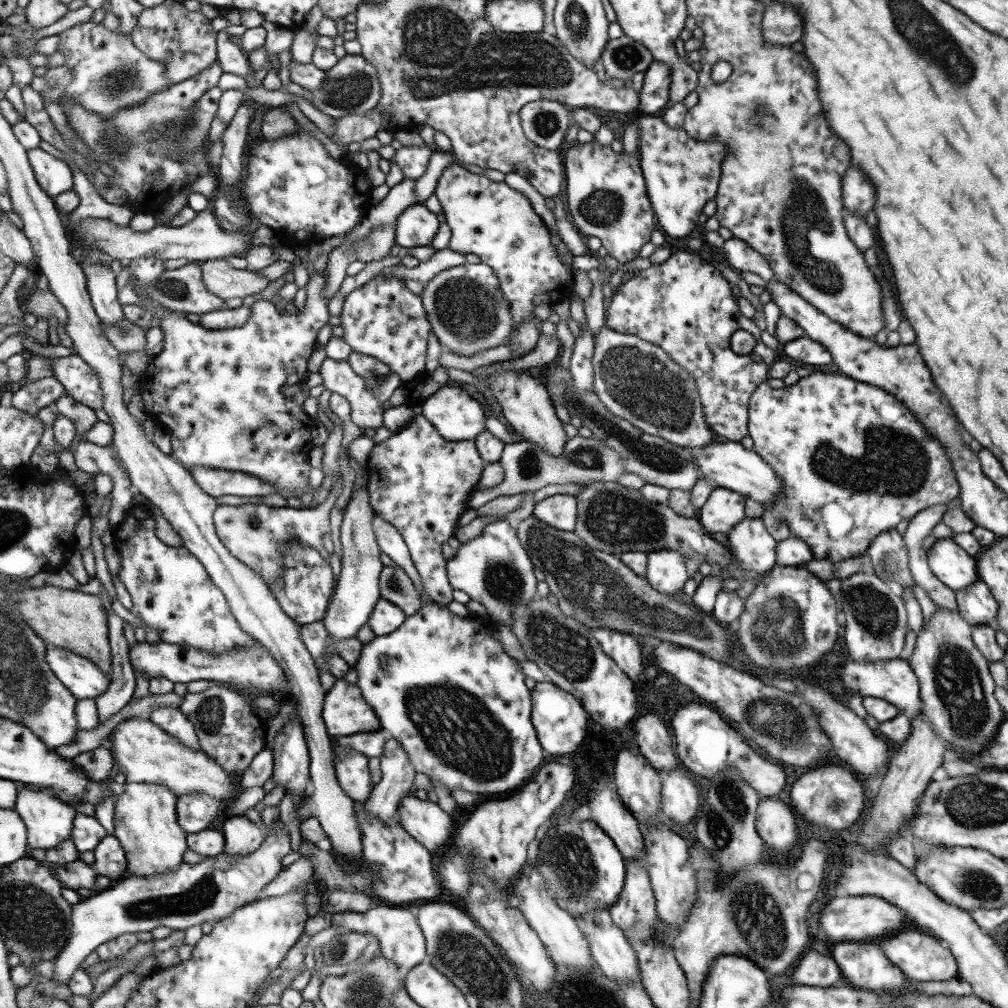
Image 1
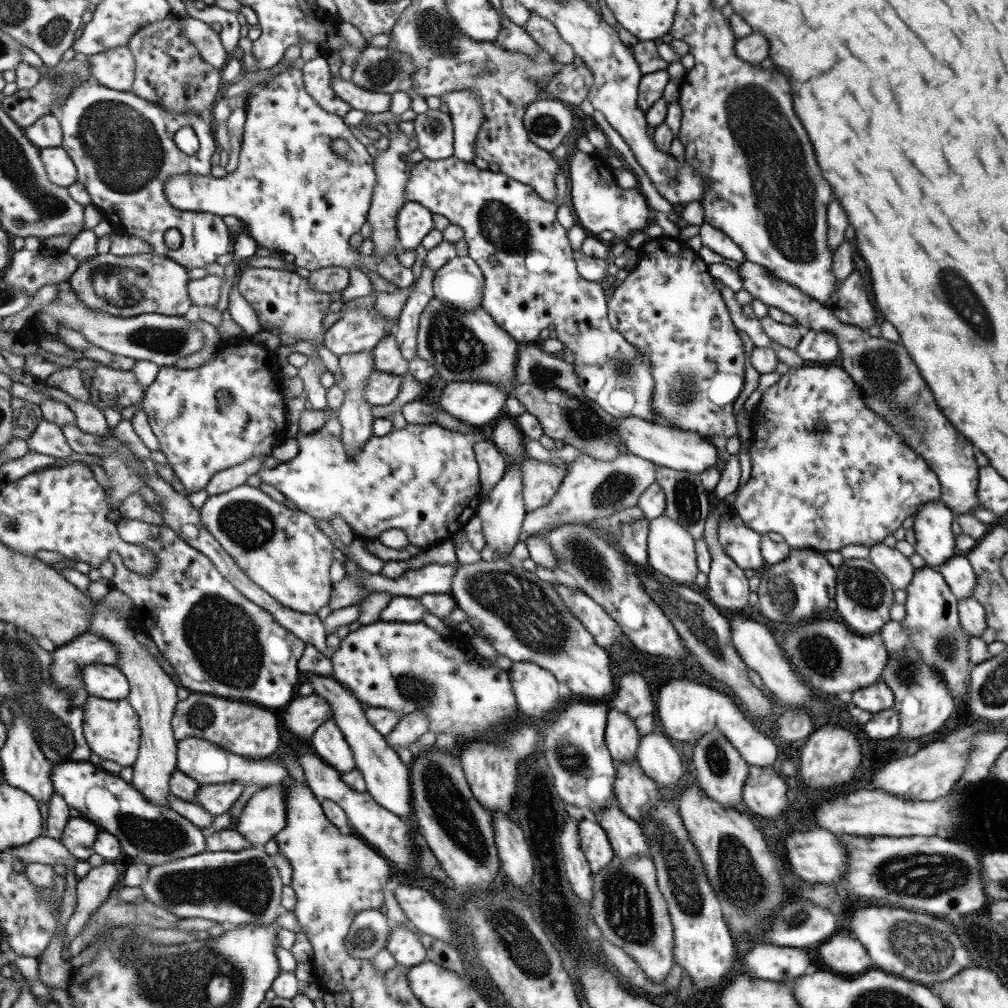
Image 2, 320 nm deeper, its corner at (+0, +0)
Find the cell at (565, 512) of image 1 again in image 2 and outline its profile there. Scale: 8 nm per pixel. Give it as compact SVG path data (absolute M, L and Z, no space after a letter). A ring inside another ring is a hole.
M629 452L619 453L613 460L597 460L585 454L567 464L559 489L545 506L526 512L520 532L531 536L545 534L557 525L588 525L597 518L607 518L627 507L636 506L639 495L654 481L653 463Z

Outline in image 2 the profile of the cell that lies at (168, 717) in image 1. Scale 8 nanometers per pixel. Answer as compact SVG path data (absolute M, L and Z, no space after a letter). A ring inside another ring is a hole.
M187 737L176 742L176 770L193 778L199 785L223 784L240 780L243 784L258 784L263 787L278 787L288 778L287 768L275 757L253 760L241 758L217 745L199 738Z

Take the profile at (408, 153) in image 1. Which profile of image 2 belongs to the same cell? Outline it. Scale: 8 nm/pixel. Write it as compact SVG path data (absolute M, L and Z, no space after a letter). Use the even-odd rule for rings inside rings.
M427 109L417 114L409 132L414 132L416 149L429 160L449 158L453 154L452 120L444 109Z

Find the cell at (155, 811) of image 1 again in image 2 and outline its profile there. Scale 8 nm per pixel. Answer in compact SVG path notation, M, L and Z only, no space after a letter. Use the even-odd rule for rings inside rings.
M99 599L94 604L94 611L88 618L87 632L95 636L102 636L110 640L118 650L118 663L116 667L126 676L129 693L125 698L138 717L140 741L137 758L131 766L133 775L130 783L149 802L168 807L166 794L168 780L176 770L176 741L172 734L170 721L177 705L177 686L171 677L159 667L153 656L133 637L133 629L128 627L128 619L112 608L107 608Z

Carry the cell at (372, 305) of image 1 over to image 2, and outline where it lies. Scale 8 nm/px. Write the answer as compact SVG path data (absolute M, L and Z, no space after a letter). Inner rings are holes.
M372 308L343 311L339 319L324 332L322 346L336 357L372 352L380 338L391 335L396 326L395 319L387 321L375 315Z

